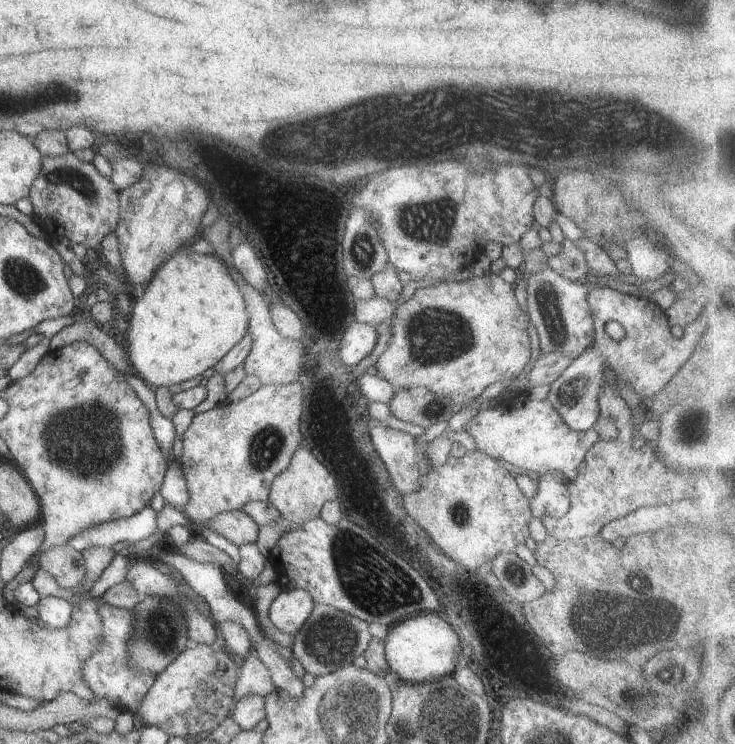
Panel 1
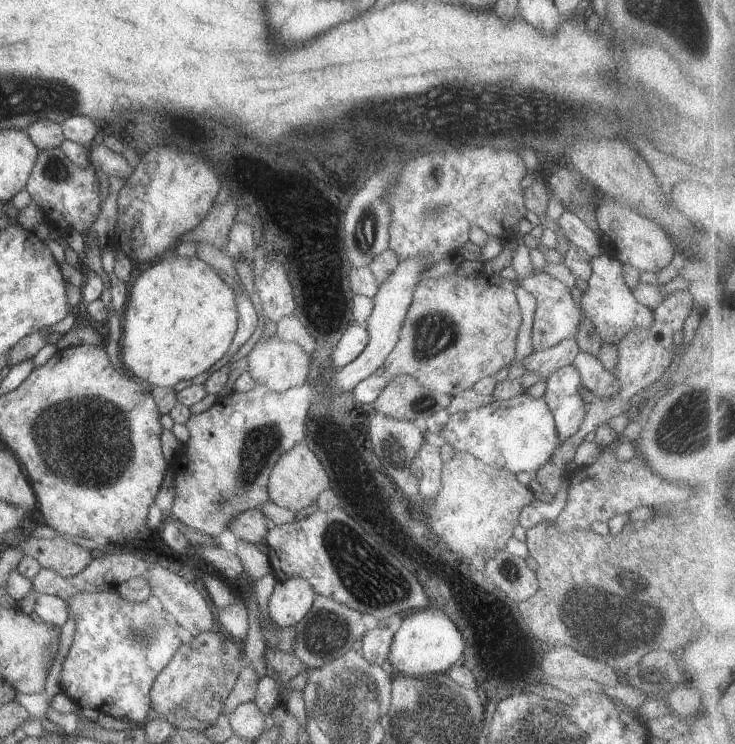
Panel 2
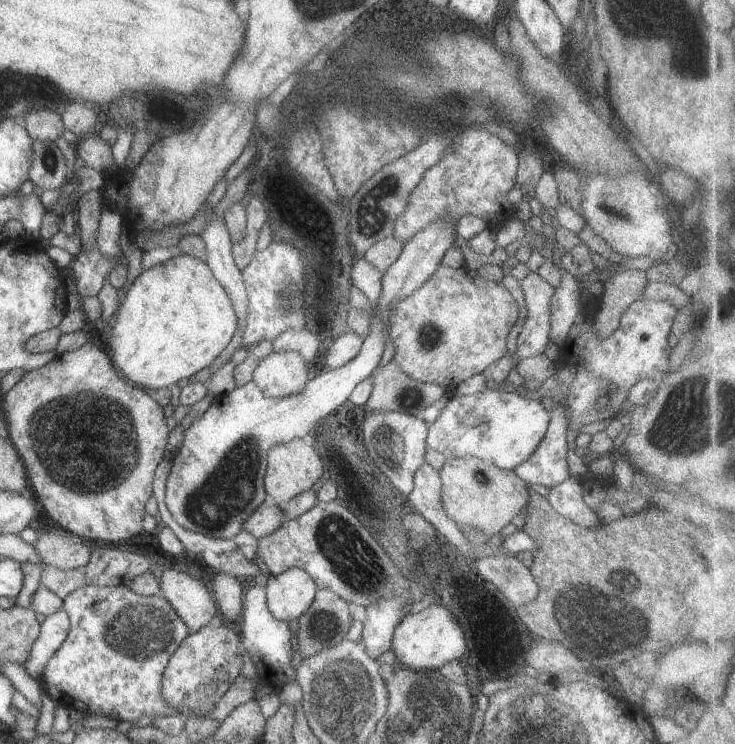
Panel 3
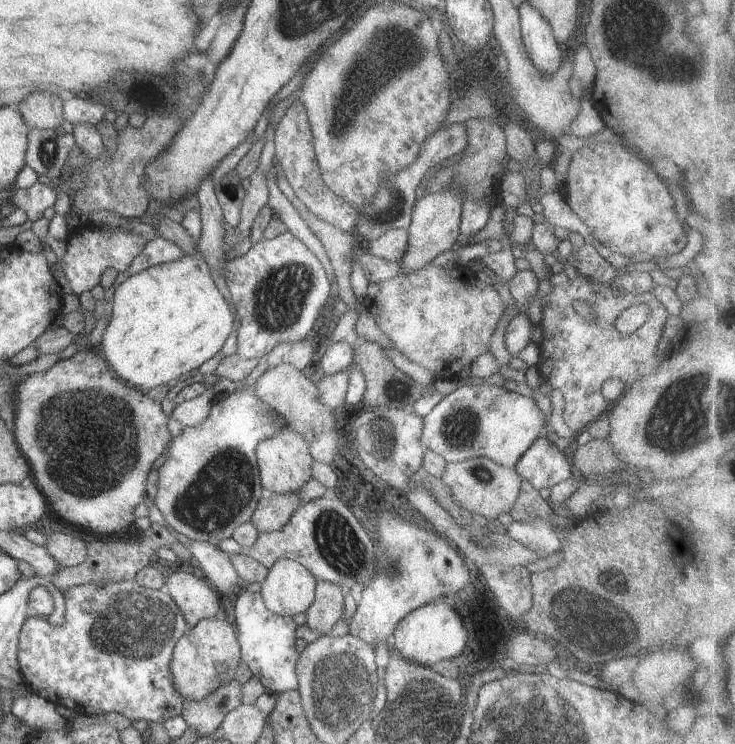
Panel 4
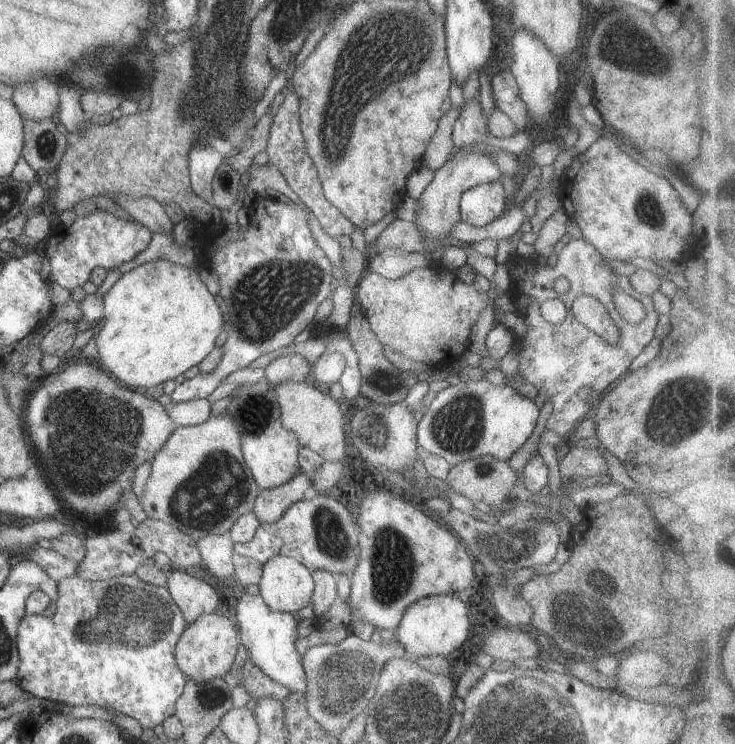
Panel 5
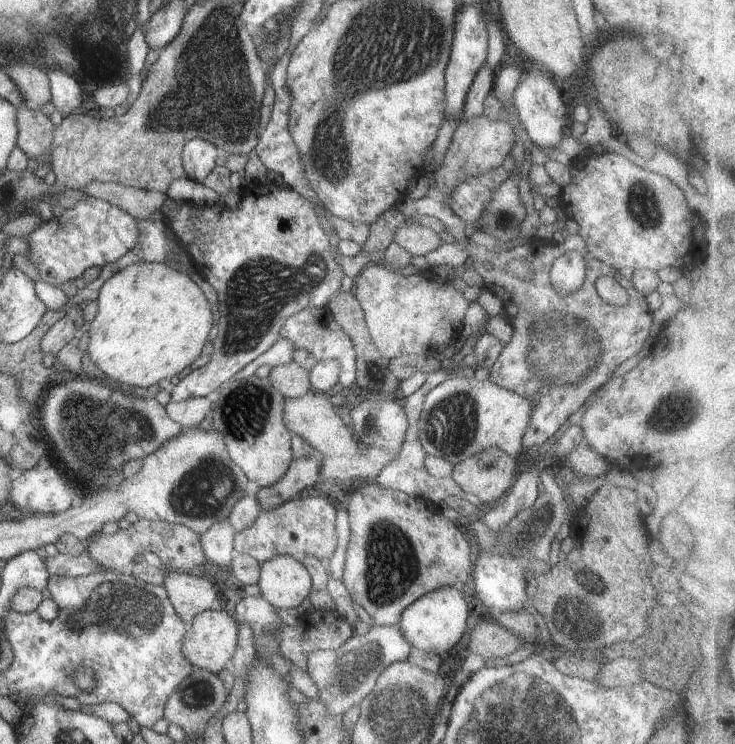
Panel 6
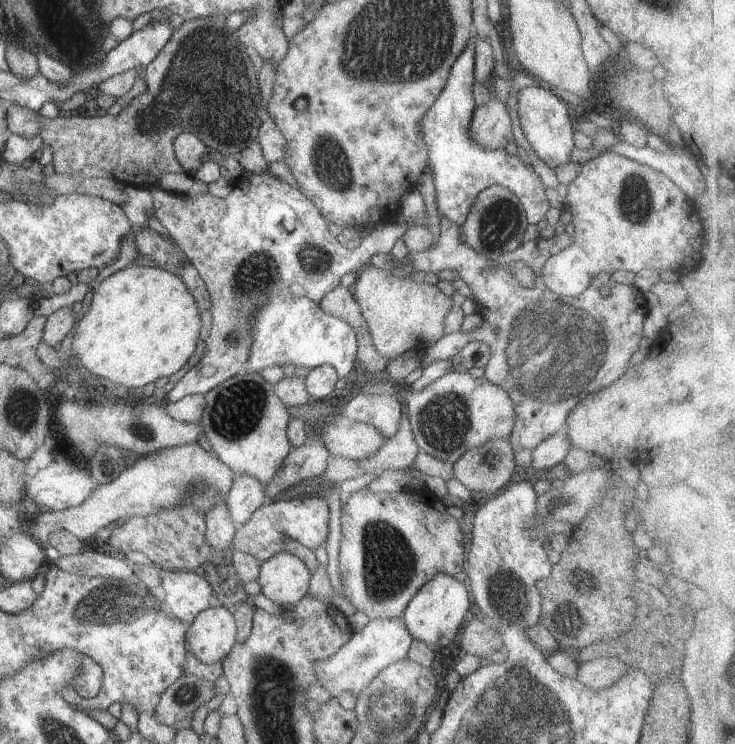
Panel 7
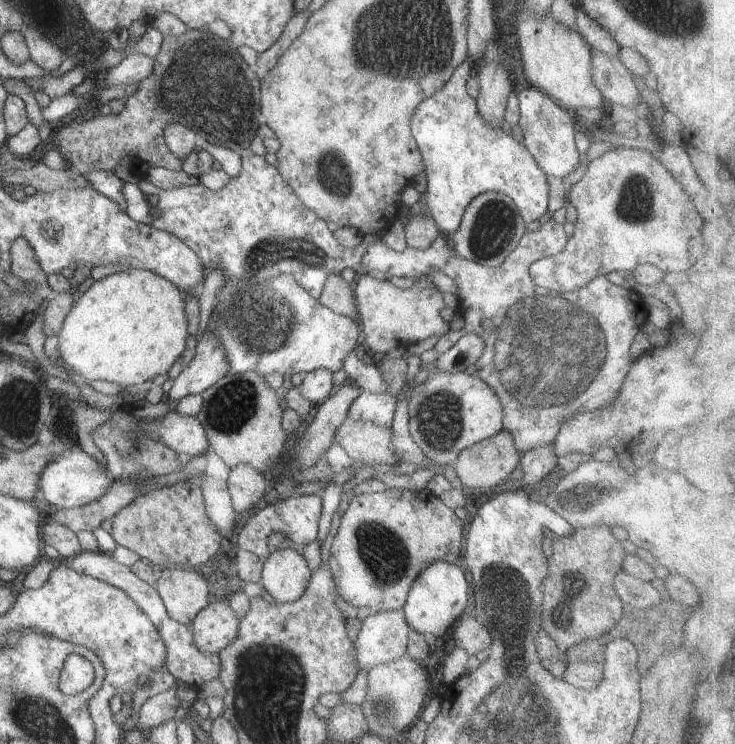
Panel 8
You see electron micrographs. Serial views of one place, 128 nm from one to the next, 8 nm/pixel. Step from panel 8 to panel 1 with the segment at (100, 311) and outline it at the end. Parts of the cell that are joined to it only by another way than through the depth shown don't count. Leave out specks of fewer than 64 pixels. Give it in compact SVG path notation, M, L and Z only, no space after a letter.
M189 245L178 250L153 274L136 304L128 308L132 312L131 337L125 344L133 372L155 389L200 376L226 356L249 332L246 305L237 282L215 254L194 252Z

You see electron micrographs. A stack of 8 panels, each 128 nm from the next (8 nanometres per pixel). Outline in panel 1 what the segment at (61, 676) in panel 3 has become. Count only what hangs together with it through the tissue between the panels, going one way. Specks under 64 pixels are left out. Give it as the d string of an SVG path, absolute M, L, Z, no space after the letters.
M101 598L96 600L99 604L99 615L103 618L103 644L99 645L99 649L85 662L83 679L86 679L96 697L115 700L121 708L126 708L132 713L137 712L156 675L134 673L133 669L129 668L127 644L133 635L133 613L111 607Z

